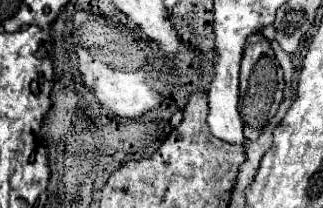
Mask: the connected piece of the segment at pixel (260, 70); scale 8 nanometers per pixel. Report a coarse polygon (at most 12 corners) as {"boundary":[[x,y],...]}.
{"boundary":[[249,36],[241,62],[243,134],[261,136],[283,102],[269,42]]}

